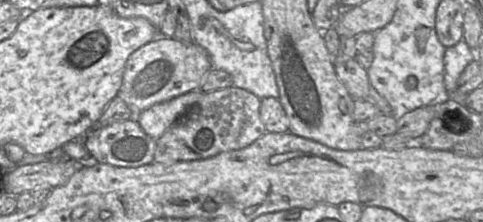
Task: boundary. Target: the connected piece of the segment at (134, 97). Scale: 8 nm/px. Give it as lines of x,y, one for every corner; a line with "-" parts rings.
157,36
129,56
117,95
135,116
155,104
200,89
211,69
209,54
201,46
194,42
181,42
174,37

